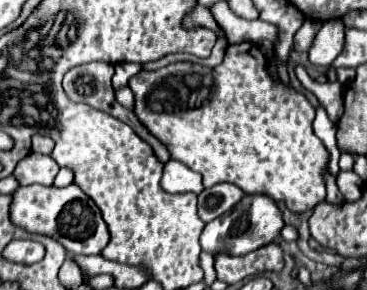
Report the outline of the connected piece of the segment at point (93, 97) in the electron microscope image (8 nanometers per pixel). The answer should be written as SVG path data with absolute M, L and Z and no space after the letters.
M85 63L85 65L73 67L73 69L69 69L69 71L65 73L65 77L63 77L63 89L65 89L65 93L69 95L69 99L87 103L87 105L91 105L91 107L95 107L95 109L99 109L99 111L105 111L105 113L109 113L111 117L115 117L115 119L127 123L139 137L143 137L145 143L151 145L155 157L157 157L161 163L167 163L167 161L169 161L169 151L167 151L167 147L161 145L155 137L151 137L143 125L139 125L139 121L137 121L137 117L135 117L133 111L125 109L123 105L119 105L119 103L115 101L111 77L113 77L113 65L111 65L111 63Z

